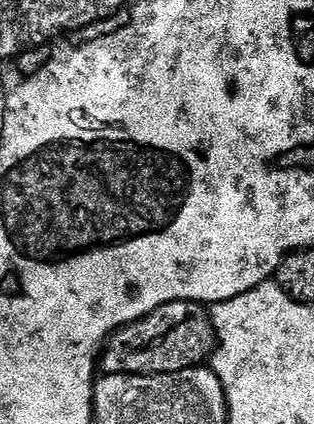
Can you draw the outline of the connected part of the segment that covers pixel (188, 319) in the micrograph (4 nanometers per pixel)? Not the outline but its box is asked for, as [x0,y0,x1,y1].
[99,302,217,374]

